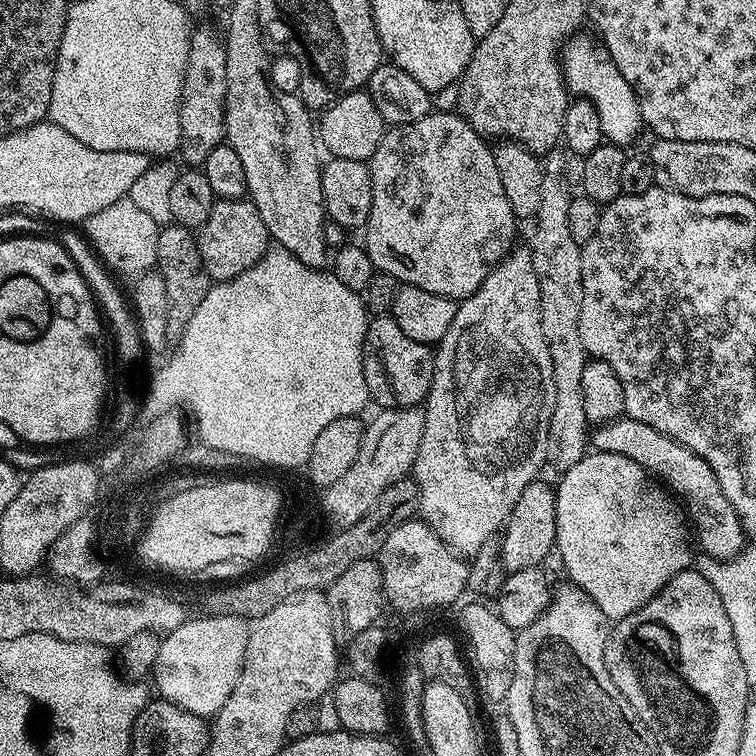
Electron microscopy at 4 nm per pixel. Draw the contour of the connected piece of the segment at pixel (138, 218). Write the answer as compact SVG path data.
M127 196L106 206L97 214L88 216L84 222L85 237L95 253L120 274L134 278L143 272L151 271L156 264L157 234L160 226L150 214L142 210L137 199Z

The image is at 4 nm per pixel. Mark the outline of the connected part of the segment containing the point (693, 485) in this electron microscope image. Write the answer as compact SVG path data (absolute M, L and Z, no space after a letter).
M627 418L599 425L591 433L590 444L597 452L622 454L622 458L630 458L634 462L638 462L638 466L645 468L661 485L671 489L686 505L687 519L694 529L695 539L696 536L700 539L701 549L699 548L699 551L703 555L731 558L737 552L744 551L746 535L738 514L734 510L734 506L730 506L730 498L726 498L726 494L722 494L722 486L718 482L714 470L710 470L708 463L698 454L694 454L694 450L682 446L682 442L678 442L658 430L654 430L654 426L646 426L646 422Z

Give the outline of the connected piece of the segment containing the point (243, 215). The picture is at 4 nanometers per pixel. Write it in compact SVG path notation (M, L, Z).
M217 199L210 210L210 218L198 229L196 245L209 277L213 281L233 280L250 266L254 266L270 247L270 237L264 225L258 222L256 208L251 200Z

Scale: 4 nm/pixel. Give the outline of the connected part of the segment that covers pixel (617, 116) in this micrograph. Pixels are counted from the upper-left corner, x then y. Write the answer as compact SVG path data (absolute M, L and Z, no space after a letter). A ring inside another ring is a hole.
M580 30L563 41L564 87L573 97L590 101L598 110L598 122L602 124L602 134L607 143L629 146L644 128L644 119L638 110L638 98L634 90L630 90L630 82L626 82L618 66L614 66L603 43L595 35L592 36L587 36L584 30Z

